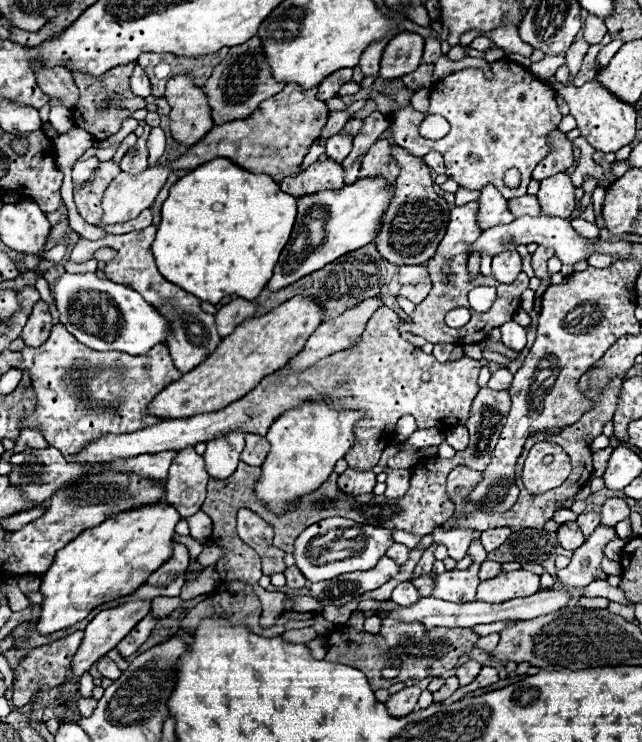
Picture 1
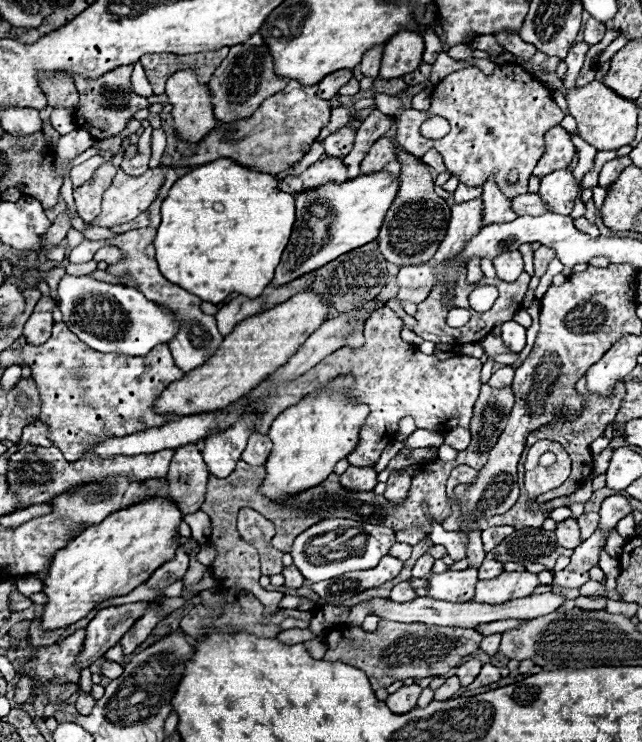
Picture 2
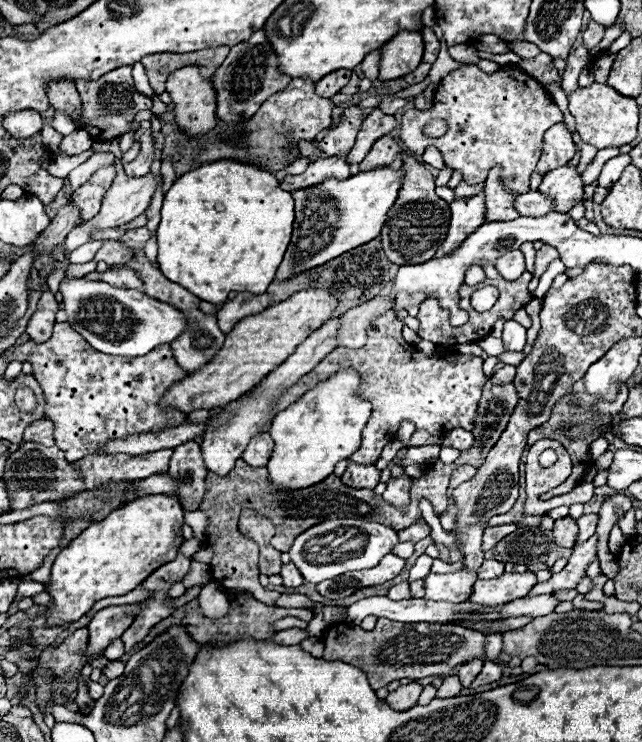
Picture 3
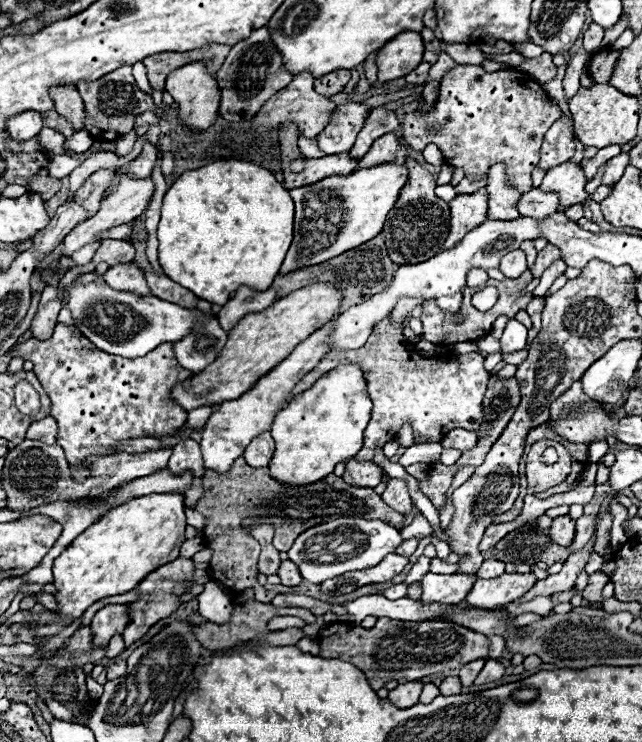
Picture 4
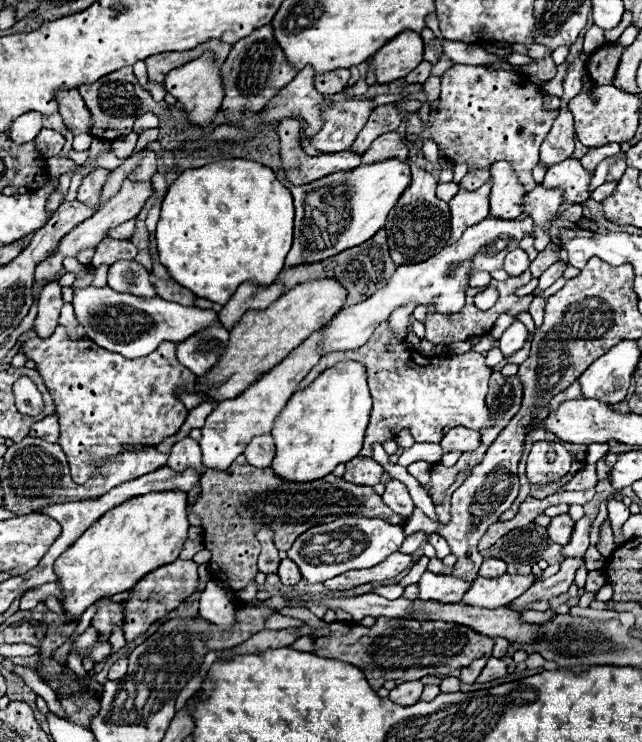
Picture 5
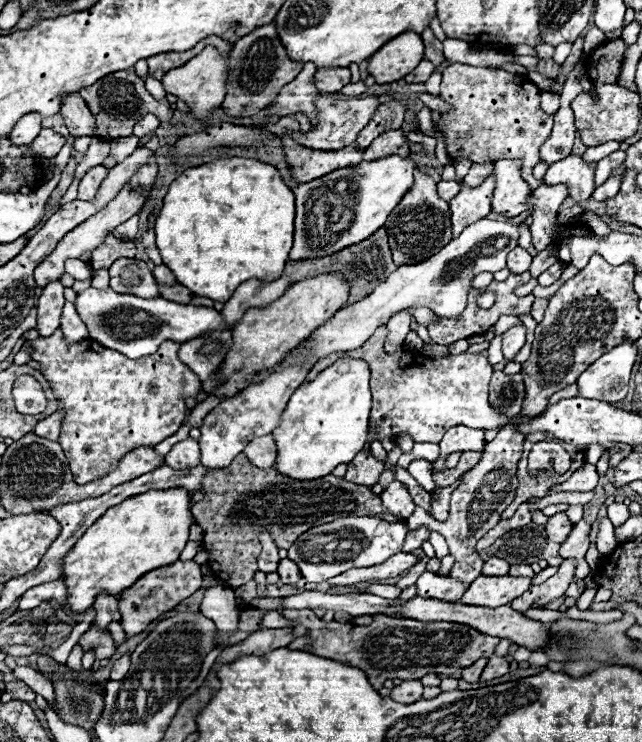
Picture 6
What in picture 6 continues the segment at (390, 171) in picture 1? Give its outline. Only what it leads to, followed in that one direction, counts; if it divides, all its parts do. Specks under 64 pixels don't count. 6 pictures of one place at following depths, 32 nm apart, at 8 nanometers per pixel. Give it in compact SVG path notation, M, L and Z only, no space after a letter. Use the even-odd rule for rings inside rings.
M388 130L380 134L368 148L364 158L386 158L386 154L410 154L410 146L406 140L406 132L400 130Z

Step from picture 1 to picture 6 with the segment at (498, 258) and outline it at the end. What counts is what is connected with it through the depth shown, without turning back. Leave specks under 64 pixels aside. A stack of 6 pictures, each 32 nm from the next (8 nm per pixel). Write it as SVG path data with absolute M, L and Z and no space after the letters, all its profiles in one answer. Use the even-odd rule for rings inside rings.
M516 246L516 248L508 254L508 270L510 270L512 274L522 274L522 272L526 272L526 270L530 268L530 264L532 264L532 256L530 256L524 248L520 248L520 246Z

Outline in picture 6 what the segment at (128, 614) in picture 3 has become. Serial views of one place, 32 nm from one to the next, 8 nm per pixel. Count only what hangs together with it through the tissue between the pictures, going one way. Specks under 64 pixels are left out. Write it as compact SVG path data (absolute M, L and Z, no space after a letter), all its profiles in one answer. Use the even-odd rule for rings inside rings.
M98 594L98 598L94 600L94 608L96 608L94 624L102 630L108 630L108 624L112 620L120 620L118 602L116 602L116 596L112 596L112 594Z

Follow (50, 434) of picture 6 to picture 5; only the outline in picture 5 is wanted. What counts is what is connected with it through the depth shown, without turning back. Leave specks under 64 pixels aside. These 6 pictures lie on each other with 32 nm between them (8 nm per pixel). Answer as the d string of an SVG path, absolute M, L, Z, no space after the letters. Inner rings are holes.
M52 414L52 416L46 416L44 420L36 422L30 430L30 436L36 436L36 438L46 438L50 442L56 442L58 440L58 416Z

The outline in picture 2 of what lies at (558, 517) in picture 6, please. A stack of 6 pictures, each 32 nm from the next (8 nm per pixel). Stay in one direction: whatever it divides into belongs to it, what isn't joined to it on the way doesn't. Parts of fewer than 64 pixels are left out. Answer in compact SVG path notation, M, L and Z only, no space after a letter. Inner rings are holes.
M574 518L558 522L554 534L556 534L558 546L562 546L562 548L574 548L574 546L580 544L580 538L578 538L580 530L578 530L578 524L576 524Z

